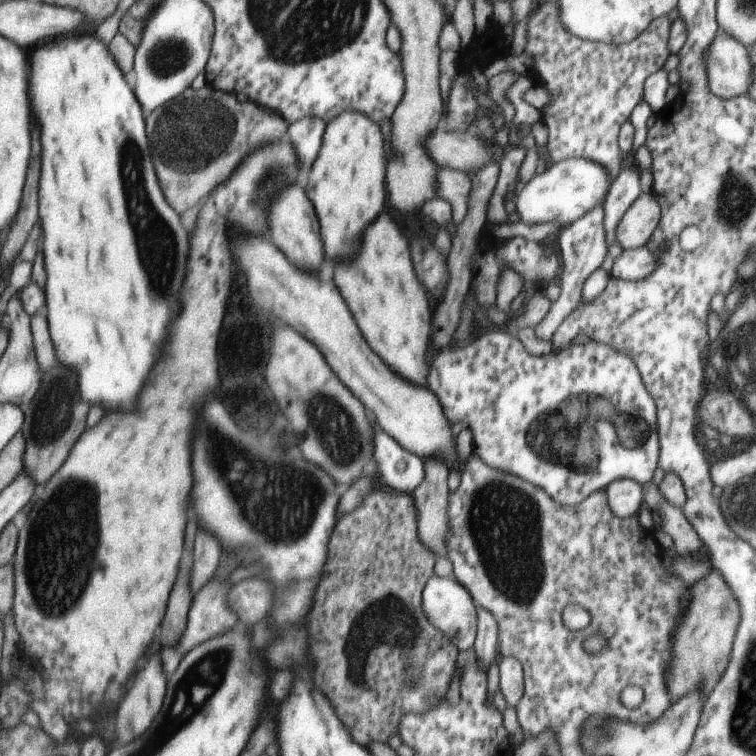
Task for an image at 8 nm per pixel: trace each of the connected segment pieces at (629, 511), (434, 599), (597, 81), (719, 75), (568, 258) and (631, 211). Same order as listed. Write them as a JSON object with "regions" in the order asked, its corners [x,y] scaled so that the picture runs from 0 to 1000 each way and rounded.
{"regions":[[[[827,632],[811,636],[802,648],[806,671],[817,685],[827,687],[828,683],[841,683],[844,672],[849,669],[852,653],[849,643],[839,634]]],[[[574,762],[562,775],[558,786],[558,807],[562,807],[563,817],[569,819],[574,828],[579,829],[608,860],[619,860],[627,854],[627,844],[631,844],[632,817],[630,817],[630,802],[620,779],[611,775],[601,762]]],[[[716,4],[698,26],[698,56],[694,69],[704,77],[697,103],[706,115],[720,115],[730,124],[730,135],[716,146],[716,161],[725,169],[725,188],[721,197],[731,216],[758,209],[775,209],[802,220],[807,241],[815,238],[823,217],[823,201],[817,196],[817,175],[833,156],[837,146],[851,134],[849,111],[853,103],[870,95],[886,75],[886,37],[893,29],[892,20],[880,19],[864,28],[857,38],[836,56],[813,60],[794,54],[779,54],[759,48],[739,26],[737,4]]],[[[950,42],[939,69],[934,71],[938,116],[950,130],[960,132],[989,126],[995,98],[989,66],[966,45]]],[[[791,267],[786,278],[772,283],[767,291],[747,298],[739,307],[738,325],[743,339],[743,362],[741,362],[741,392],[730,401],[720,423],[708,434],[708,442],[714,450],[730,450],[737,435],[772,398],[774,373],[779,370],[780,362],[791,357],[804,336],[804,320],[802,320],[800,300],[800,267]]],[[[849,255],[823,286],[815,316],[823,331],[852,328],[874,294],[873,266],[862,255]]]]}

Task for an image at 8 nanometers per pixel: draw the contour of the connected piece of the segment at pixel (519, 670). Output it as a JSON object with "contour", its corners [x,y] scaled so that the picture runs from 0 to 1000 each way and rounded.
{"contour":[[[680,869],[660,870],[660,909],[673,934],[683,934],[693,921],[692,881]]]}

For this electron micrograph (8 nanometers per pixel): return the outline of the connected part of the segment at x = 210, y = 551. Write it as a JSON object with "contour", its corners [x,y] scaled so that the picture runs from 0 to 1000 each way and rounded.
{"contour":[[[262,704],[262,725],[259,725],[259,733],[257,733],[254,767],[251,767],[255,788],[262,788],[262,780],[283,765],[291,735],[294,735],[294,730],[291,730],[286,712],[280,712],[270,704]]]}

